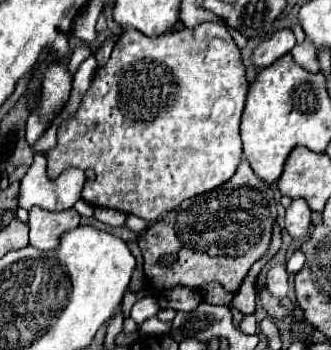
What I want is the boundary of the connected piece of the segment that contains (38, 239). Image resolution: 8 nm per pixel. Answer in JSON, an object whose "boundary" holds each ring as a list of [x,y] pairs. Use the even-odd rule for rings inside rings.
{"boundary":[[[38,206],[30,208],[30,246],[38,250],[54,250],[60,246],[60,236],[80,224],[80,214],[70,208],[62,212],[48,212]]]}

